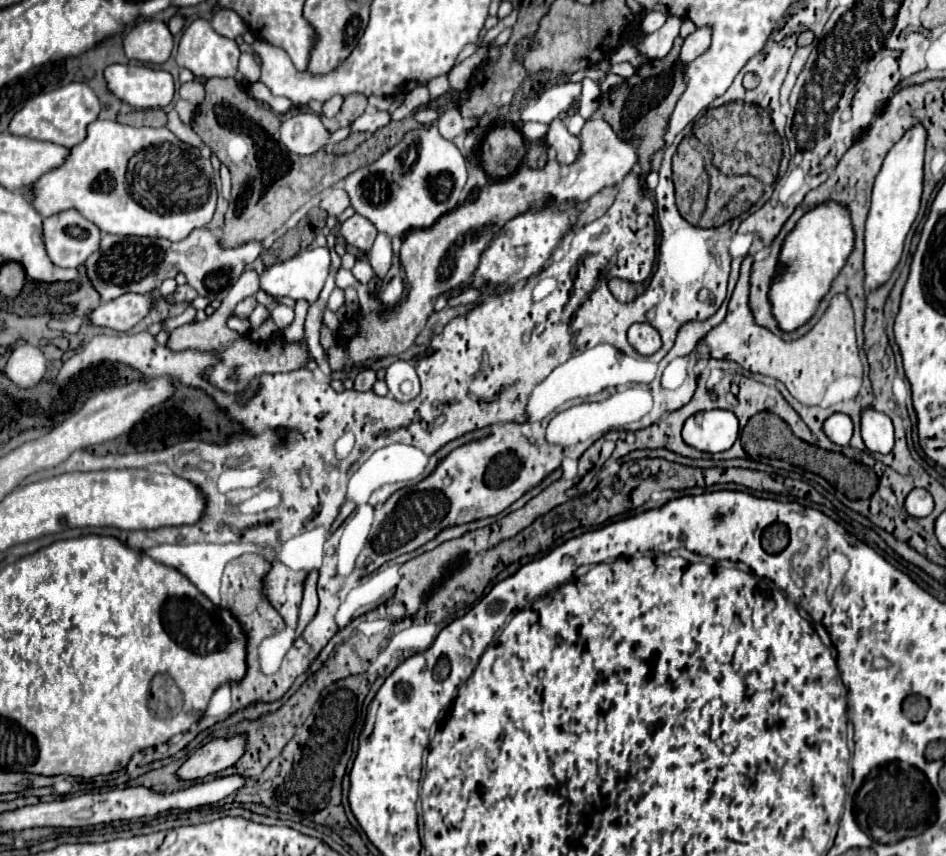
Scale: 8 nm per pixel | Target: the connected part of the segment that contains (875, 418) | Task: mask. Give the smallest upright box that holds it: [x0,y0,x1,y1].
[862,411,894,455]

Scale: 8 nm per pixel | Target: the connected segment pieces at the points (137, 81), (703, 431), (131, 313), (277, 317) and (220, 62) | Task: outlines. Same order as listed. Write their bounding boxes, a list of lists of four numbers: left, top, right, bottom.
[[104,63,174,109],[682,411,740,453],[92,293,152,331],[272,305,294,329],[176,19,240,79]]

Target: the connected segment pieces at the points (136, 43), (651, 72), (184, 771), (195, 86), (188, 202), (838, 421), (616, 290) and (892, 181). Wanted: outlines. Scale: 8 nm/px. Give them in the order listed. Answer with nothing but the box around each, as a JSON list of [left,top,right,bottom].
[[124,19,172,63],[594,37,686,169],[176,735,244,781],[180,81,204,105],[32,119,214,241],[824,413,854,445],[608,279,638,303],[864,125,926,291]]

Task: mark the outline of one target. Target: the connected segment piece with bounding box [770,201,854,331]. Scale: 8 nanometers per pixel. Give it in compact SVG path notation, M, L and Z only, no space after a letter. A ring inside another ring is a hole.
M830 201L808 211L798 221L794 231L786 237L782 253L780 253L784 273L774 277L772 287L770 287L772 311L782 331L794 331L796 327L804 325L812 317L816 305L830 289L832 279L844 267L846 257L852 251L852 241L854 241L852 229L848 227L852 227L848 211L842 205L836 205ZM840 227L844 229L840 231Z

